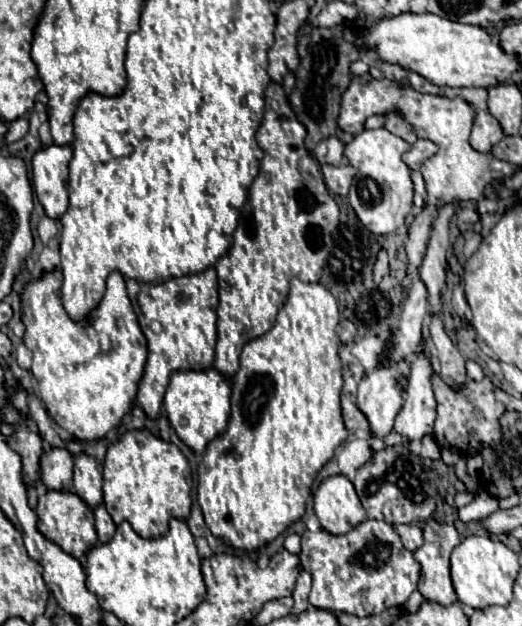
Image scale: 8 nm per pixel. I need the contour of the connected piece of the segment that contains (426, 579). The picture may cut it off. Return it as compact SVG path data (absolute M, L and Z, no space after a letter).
M427 520L423 528L425 544L415 550L415 560L421 564L419 592L425 600L449 606L457 602L457 594L449 574L451 550L459 544L455 526Z

